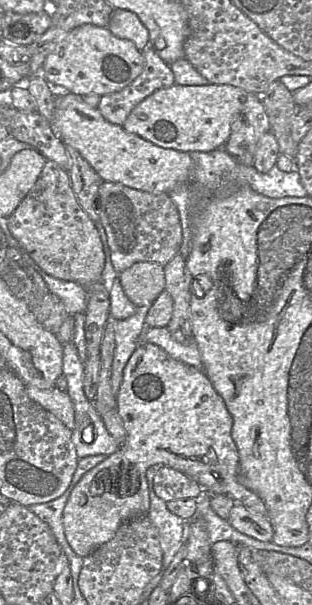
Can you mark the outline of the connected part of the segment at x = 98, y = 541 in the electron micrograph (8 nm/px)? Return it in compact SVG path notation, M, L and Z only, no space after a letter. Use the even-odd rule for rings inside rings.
M143 342L124 369L117 408L127 431L126 441L114 454L82 476L64 507L65 537L77 555L87 557L110 541L122 523L147 515L150 497L146 471L151 466L167 466L181 471L209 494L226 495L234 500L234 504L242 504L250 512L267 516L262 499L239 481L239 454L232 438L233 417L203 370L171 357L155 344Z

